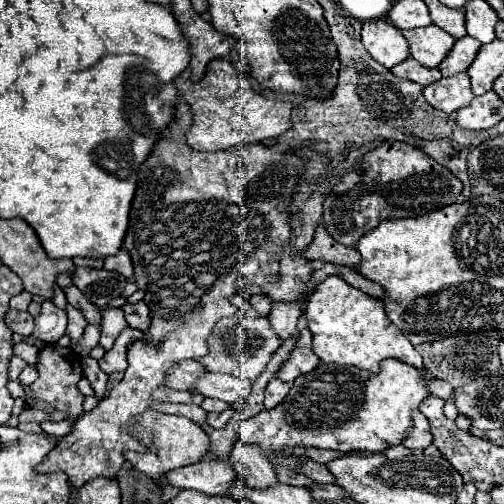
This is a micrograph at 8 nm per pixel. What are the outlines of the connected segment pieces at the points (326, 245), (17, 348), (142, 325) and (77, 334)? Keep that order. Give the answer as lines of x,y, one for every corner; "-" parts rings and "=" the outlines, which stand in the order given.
323,224
317,226
313,242
305,248
305,258
307,260
325,260
331,264
341,264
341,266
357,266
361,262
361,256
355,248
347,248
341,246
339,242
335,242
329,232
323,228
=
24,341
15,344
13,348
14,354
23,358
29,365
37,363
39,349
36,346
31,346
=
141,300
141,302
137,302
137,304
125,304
123,306
123,310
125,310
125,320
127,320
127,324
131,326
131,328
137,328
137,330
147,330
149,328
149,324
151,324
151,316
149,316
149,306
=
67,304
65,310
67,310
67,328
65,328
65,334
71,340
79,340
83,336
83,330
85,330
87,322
85,322
83,314
77,308
73,308
71,304

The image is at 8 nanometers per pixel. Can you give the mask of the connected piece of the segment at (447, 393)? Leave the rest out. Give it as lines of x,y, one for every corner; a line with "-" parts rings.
433,378
429,384
427,384
427,390
431,390
431,394
443,398
443,400
449,400
451,398
451,386
445,382
445,380
439,380
439,378

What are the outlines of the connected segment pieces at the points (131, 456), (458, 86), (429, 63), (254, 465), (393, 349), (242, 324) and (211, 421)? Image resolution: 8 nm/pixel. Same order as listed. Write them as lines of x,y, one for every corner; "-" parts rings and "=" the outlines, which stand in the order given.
145,410
141,416
131,418
129,434
137,438
147,448
147,452
125,450
125,460
129,460
137,470
145,472
151,480
161,478
161,474
169,470
203,460
205,452
209,450
209,436
197,424
189,422
189,418
171,416
171,414
163,414
157,410
=
467,72
441,78
439,82
429,84
427,88
423,88
423,96
433,108
443,110
445,114
453,114
473,100
471,82
469,82
=
427,26
427,28
415,28
415,30
405,30
403,32
405,40
409,42
409,52
411,56
427,68
435,68
441,64
441,60
449,54
453,48
455,40
445,34
439,26
=
237,440
231,450
229,460
235,466
237,474
243,480
247,480
249,486
267,488
271,484
277,484
271,462
267,460
265,452
257,444
247,444
247,442
=
329,276
325,282
321,282
315,292
307,298
305,308
307,326
313,334
311,348
321,362
347,364
375,372
375,364
379,364
381,360
397,358
415,366
417,370
425,370
419,352
409,344
401,330
393,326
393,322
385,320
383,302
379,298
359,292
357,288
347,286
347,282
343,282
341,278
=
241,292
229,296
229,300
237,306
237,312
229,318
217,320
217,328
213,328
207,340
209,354
199,358
199,362
205,366
207,372
225,372
233,376
243,376
247,380
255,380
265,370
271,354
279,348
281,340
273,332
269,318
261,316
=
229,408
227,412
221,412
221,414
209,412
209,414
207,414
207,424
209,424
211,428
223,428
233,416
235,416
235,408

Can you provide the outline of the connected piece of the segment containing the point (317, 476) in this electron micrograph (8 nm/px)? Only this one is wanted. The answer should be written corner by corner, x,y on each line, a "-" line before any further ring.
313,461
304,463
302,468
299,470
299,473
311,478
317,483
335,483
333,475
329,472
326,466

